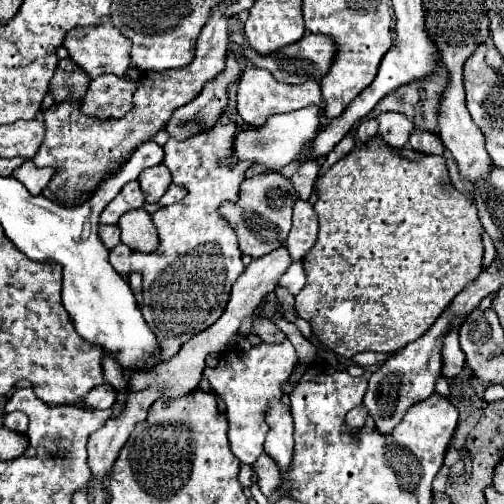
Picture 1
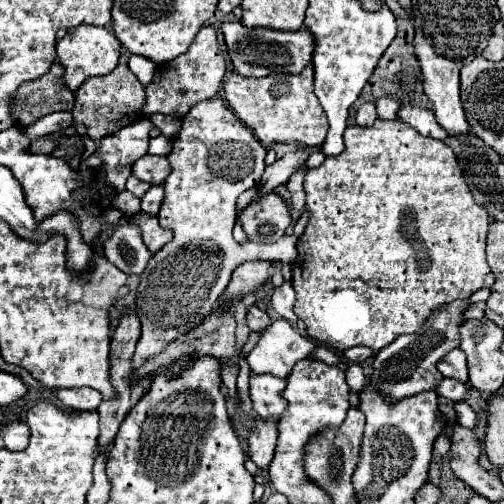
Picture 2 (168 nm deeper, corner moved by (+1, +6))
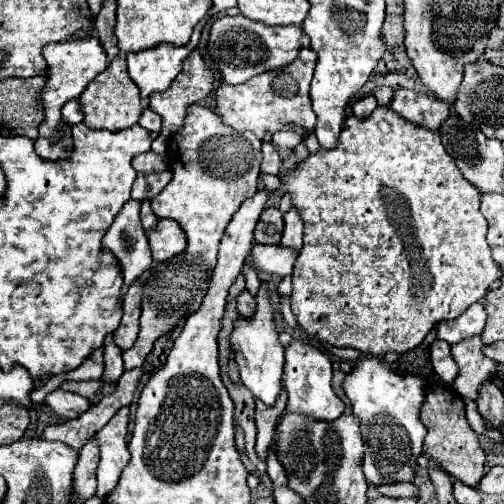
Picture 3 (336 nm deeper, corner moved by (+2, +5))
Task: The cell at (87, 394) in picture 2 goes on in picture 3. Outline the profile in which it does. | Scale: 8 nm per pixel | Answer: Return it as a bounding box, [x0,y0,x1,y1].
[46,389,90,419]

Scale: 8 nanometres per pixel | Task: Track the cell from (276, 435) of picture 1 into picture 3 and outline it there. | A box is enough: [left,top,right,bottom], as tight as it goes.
[230,285,284,405]

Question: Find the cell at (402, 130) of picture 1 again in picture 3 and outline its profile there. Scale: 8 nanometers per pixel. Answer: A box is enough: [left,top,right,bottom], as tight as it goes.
[372,87,394,107]

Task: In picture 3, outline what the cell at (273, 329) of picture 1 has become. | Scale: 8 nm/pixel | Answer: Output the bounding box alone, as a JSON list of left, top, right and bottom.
[236,291,256,319]

